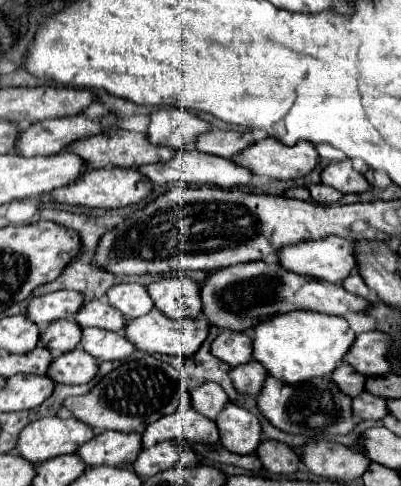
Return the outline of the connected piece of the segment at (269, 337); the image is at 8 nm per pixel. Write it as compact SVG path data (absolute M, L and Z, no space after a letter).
M292 311L276 315L268 321L260 321L252 329L252 357L266 367L268 375L284 383L300 383L314 377L328 377L342 361L346 349L350 349L354 337L356 335L344 317Z

